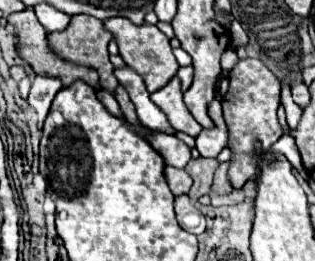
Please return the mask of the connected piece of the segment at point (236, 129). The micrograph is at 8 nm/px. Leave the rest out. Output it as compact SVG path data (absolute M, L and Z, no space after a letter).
M258 58L238 60L238 64L232 68L230 88L222 98L224 120L228 126L228 148L232 150L230 168L228 168L228 180L232 188L242 188L246 180L250 180L254 174L256 168L256 158L252 152L254 142L260 142L266 152L282 136L282 126L277 118L277 110L281 104L280 94L280 81Z

